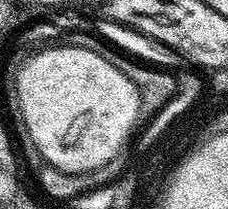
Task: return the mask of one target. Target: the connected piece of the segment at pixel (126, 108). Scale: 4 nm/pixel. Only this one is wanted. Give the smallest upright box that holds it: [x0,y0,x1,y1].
[16,45,139,173]

